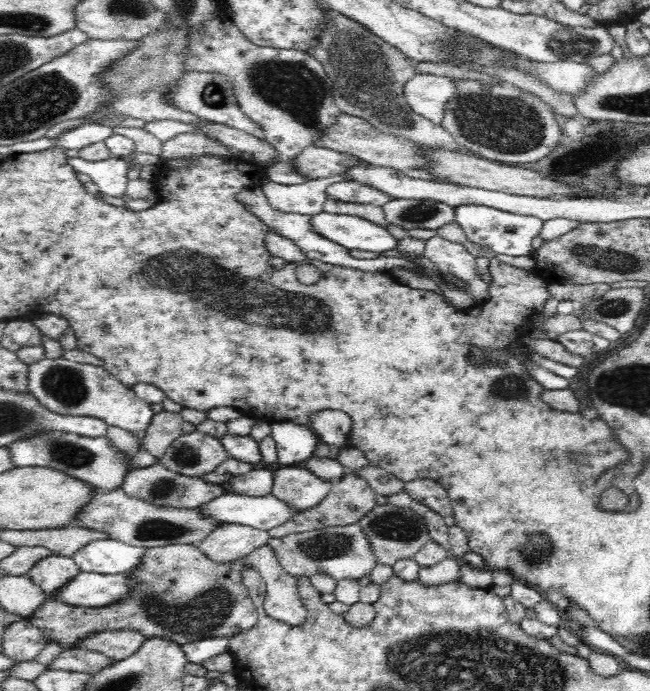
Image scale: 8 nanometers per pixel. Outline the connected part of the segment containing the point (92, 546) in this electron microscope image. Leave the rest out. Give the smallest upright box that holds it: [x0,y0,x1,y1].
[72,540,144,574]

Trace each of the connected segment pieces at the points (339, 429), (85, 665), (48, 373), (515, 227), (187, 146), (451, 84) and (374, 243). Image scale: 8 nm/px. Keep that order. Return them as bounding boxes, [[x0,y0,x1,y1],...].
[[310,409,352,447],[46,649,116,674],[28,357,155,439],[455,204,544,256],[162,133,236,162],[403,74,455,124],[311,211,400,253]]

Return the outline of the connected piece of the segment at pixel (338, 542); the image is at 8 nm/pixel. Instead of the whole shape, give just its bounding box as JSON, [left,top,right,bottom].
[267,523,377,580]

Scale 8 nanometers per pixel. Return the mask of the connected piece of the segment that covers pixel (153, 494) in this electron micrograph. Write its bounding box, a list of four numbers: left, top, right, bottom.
[121,462,226,509]

